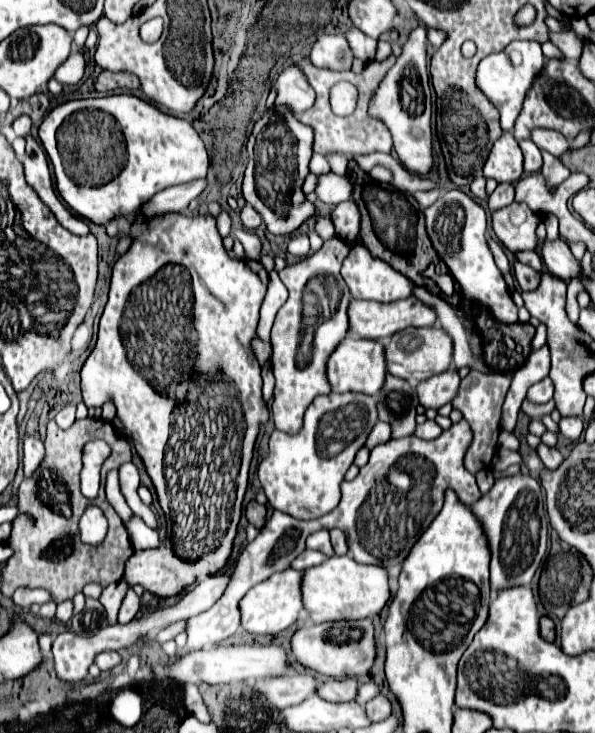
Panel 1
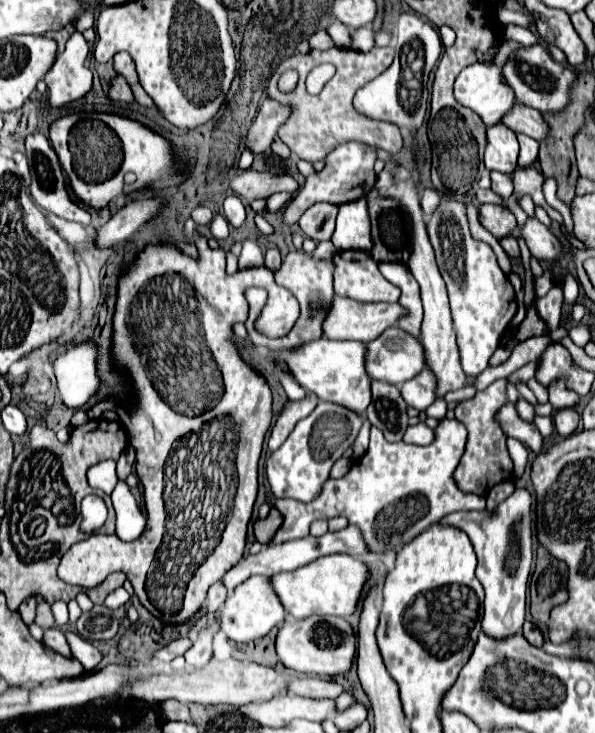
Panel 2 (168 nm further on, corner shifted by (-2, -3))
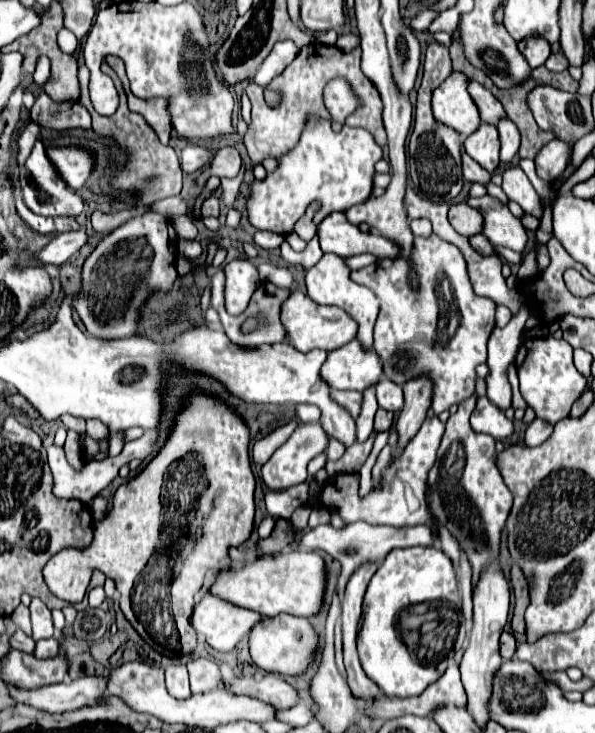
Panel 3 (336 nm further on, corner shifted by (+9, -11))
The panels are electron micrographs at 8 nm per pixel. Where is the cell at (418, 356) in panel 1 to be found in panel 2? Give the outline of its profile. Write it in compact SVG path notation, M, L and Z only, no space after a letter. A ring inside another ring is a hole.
M400 327L386 329L378 339L366 345L366 371L372 379L400 385L426 369L422 341ZM388 337L400 337L388 345Z

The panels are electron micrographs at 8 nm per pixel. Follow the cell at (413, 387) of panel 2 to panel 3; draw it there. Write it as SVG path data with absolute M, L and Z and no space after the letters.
M381 379L377 383L377 401L381 409L387 409L391 413L399 413L403 407L403 389L401 385L389 381L389 379Z

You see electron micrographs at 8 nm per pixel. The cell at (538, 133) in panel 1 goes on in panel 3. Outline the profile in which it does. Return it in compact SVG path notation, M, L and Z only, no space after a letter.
M469 81L469 95L473 95L473 103L477 103L481 121L495 125L501 117L505 117L505 109L501 107L501 103L477 81Z

